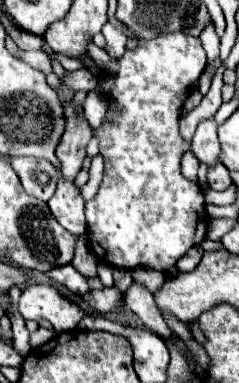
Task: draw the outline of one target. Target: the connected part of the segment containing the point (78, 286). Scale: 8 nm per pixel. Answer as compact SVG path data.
M62 266L62 268L54 268L50 272L46 272L46 276L62 286L66 286L70 292L82 296L84 292L88 292L88 284L86 284L86 278L76 272L72 266Z

